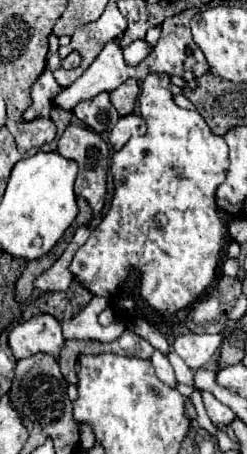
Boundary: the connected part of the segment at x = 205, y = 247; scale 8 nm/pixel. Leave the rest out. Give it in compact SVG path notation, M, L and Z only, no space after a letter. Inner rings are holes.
M149 74L141 82L139 108L147 122L147 134L131 138L113 154L111 172L117 188L111 208L101 224L93 228L89 240L77 250L69 268L94 296L108 298L119 292L131 270L140 271L143 274L139 286L141 296L161 316L169 316L186 308L211 286L215 278L221 240L225 235L224 224L217 216L215 190L225 180L229 166L225 140L211 134L207 122L197 110L179 108L173 102L169 86L171 82L167 74Z

